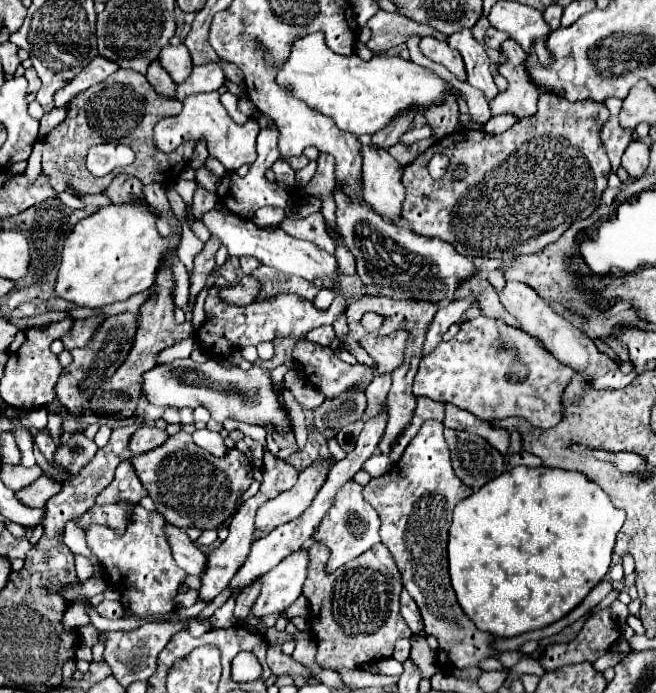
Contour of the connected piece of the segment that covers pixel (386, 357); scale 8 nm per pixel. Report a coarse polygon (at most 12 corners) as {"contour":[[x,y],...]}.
{"contour":[[360,322],[350,336],[376,360],[378,374],[404,362],[408,332],[374,336]]}

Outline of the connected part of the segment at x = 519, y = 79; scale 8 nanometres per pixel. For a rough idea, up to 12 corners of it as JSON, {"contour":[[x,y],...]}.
{"contour":[[512,38],[500,46],[498,72],[508,90],[490,104],[495,116],[536,112],[538,88],[524,72],[526,52]]}

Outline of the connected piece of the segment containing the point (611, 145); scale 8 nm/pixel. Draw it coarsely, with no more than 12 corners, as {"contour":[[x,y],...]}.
{"contour":[[610,116],[600,138],[618,172],[620,158],[632,142],[630,130],[620,128],[618,116]]}

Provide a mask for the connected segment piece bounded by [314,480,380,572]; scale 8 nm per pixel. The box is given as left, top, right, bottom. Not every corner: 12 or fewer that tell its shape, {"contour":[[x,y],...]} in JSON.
{"contour":[[350,480],[314,538],[328,572],[380,544],[380,518]]}

